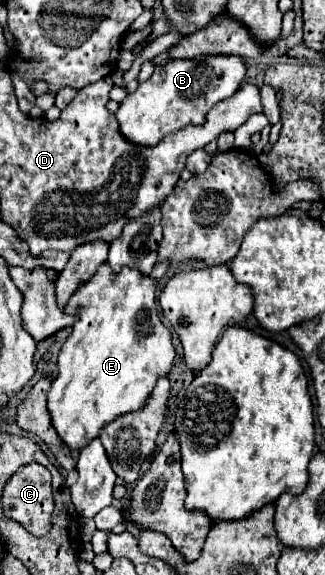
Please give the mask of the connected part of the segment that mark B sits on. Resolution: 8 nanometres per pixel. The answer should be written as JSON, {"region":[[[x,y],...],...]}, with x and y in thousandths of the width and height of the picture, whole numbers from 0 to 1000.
{"region":[[[640,94],[615,101],[511,101],[505,111],[486,111],[468,136],[449,143],[431,143],[425,157],[394,163],[382,177],[369,177],[369,188],[357,195],[357,205],[369,212],[369,226],[400,247],[437,250],[437,254],[480,254],[505,237],[548,230],[572,219],[615,219],[634,212],[640,191],[652,191],[671,177],[708,170],[726,163],[738,146],[757,132],[757,111],[745,97],[683,97],[683,94]]]}

